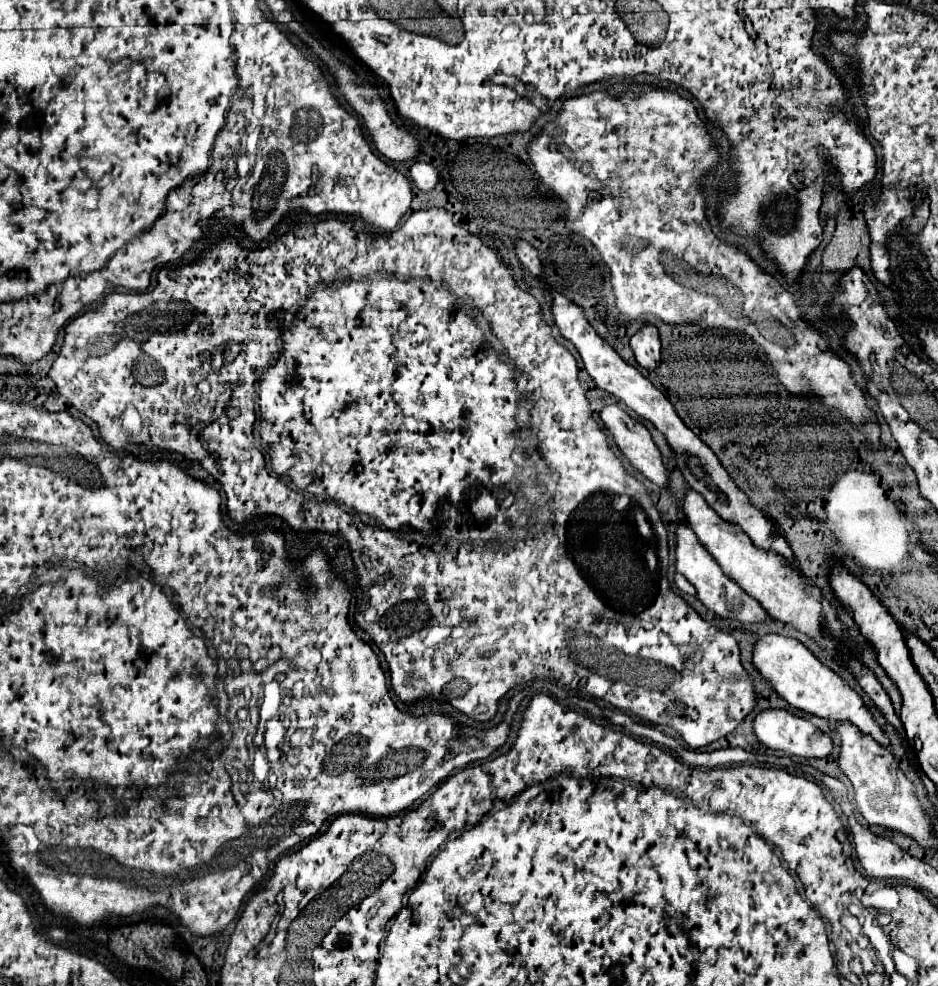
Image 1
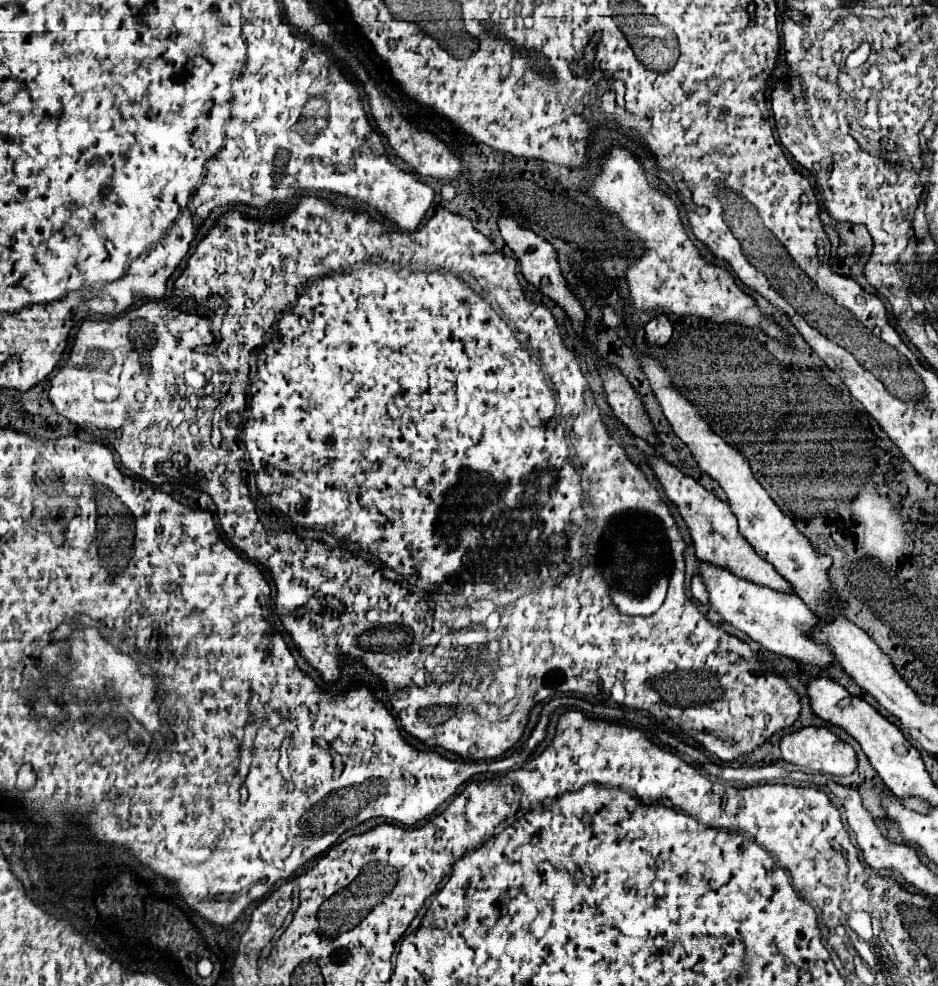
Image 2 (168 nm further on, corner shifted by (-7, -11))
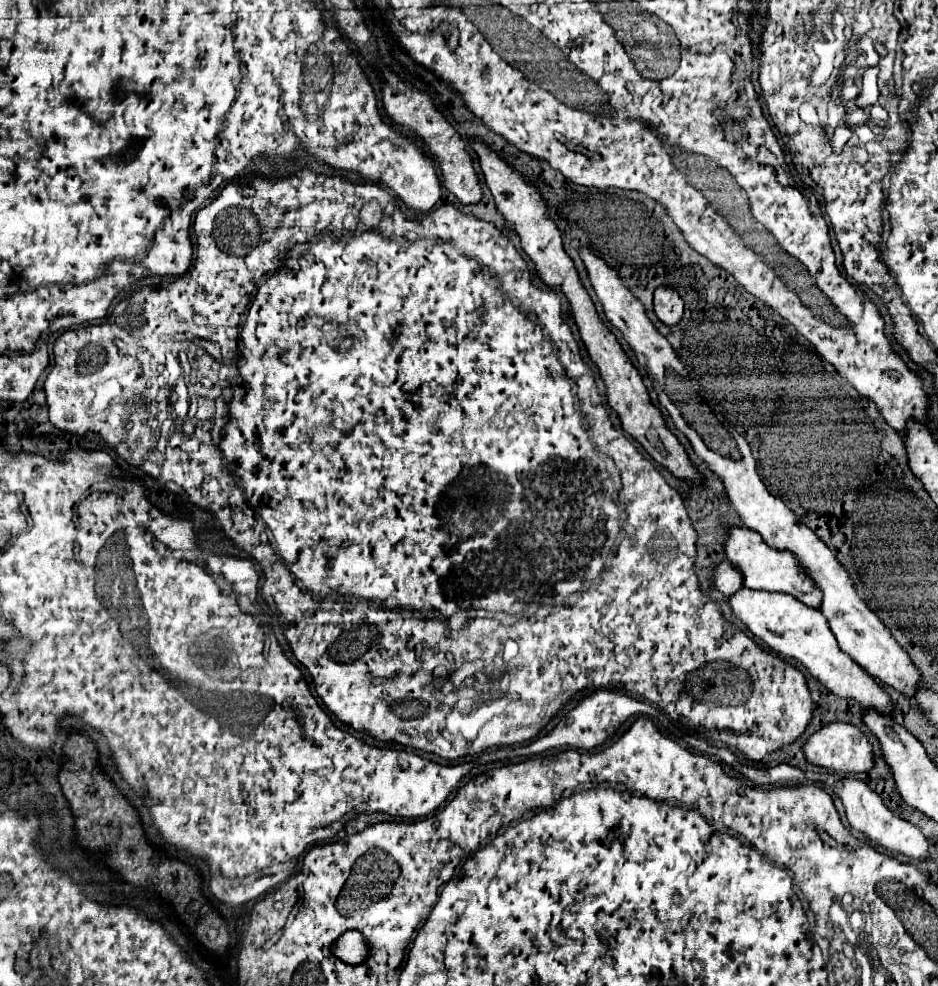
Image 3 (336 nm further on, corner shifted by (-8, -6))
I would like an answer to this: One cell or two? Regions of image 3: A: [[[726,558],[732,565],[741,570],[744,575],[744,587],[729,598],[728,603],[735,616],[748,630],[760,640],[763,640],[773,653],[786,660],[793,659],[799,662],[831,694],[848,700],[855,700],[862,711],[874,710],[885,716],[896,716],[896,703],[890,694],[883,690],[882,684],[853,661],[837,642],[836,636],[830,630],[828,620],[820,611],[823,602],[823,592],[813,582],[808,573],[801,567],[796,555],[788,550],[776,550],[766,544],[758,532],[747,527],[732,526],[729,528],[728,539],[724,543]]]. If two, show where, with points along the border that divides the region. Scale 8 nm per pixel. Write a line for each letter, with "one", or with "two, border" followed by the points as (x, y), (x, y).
A: two, border (744, 587), (787, 593), (796, 597), (805, 605), (819, 610)

